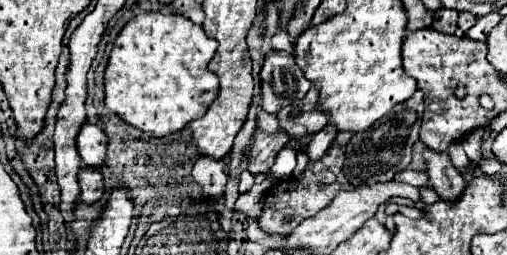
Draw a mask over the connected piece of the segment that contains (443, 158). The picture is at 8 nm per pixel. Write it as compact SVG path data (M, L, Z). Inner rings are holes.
M424 147L422 157L426 161L428 181L434 187L434 191L442 199L448 199L448 201L458 199L466 187L466 181L460 175L460 171L452 165L448 153L436 153L436 151L428 151L428 147Z

